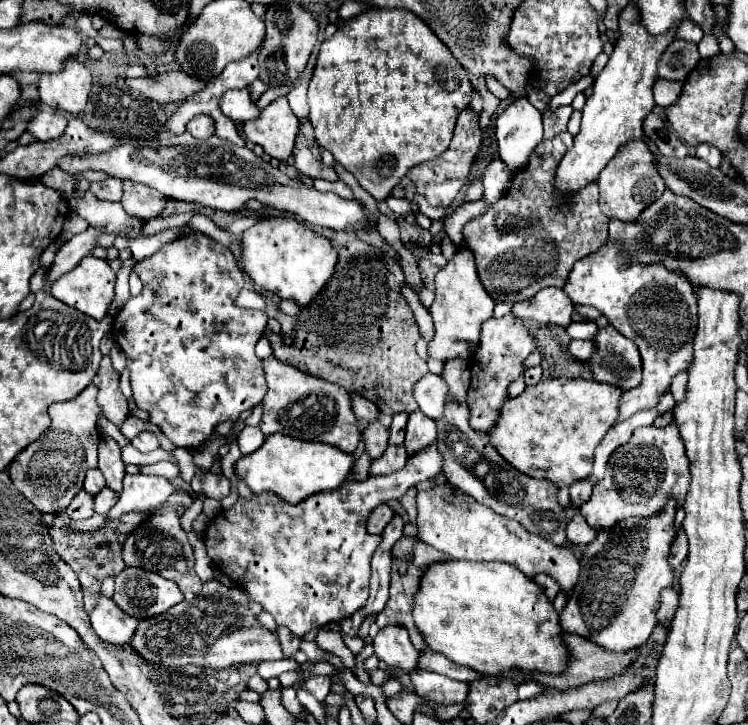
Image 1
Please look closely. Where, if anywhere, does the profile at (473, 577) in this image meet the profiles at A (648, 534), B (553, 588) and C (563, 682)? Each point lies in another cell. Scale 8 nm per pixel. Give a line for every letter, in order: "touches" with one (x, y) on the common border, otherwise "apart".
A: touches (560, 624)
B: touches (542, 589)
C: touches (566, 664)

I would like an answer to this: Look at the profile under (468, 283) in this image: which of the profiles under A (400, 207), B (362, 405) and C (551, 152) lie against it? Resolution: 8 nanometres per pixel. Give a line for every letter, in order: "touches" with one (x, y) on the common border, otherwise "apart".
A: apart
B: apart
C: touches (478, 274)

